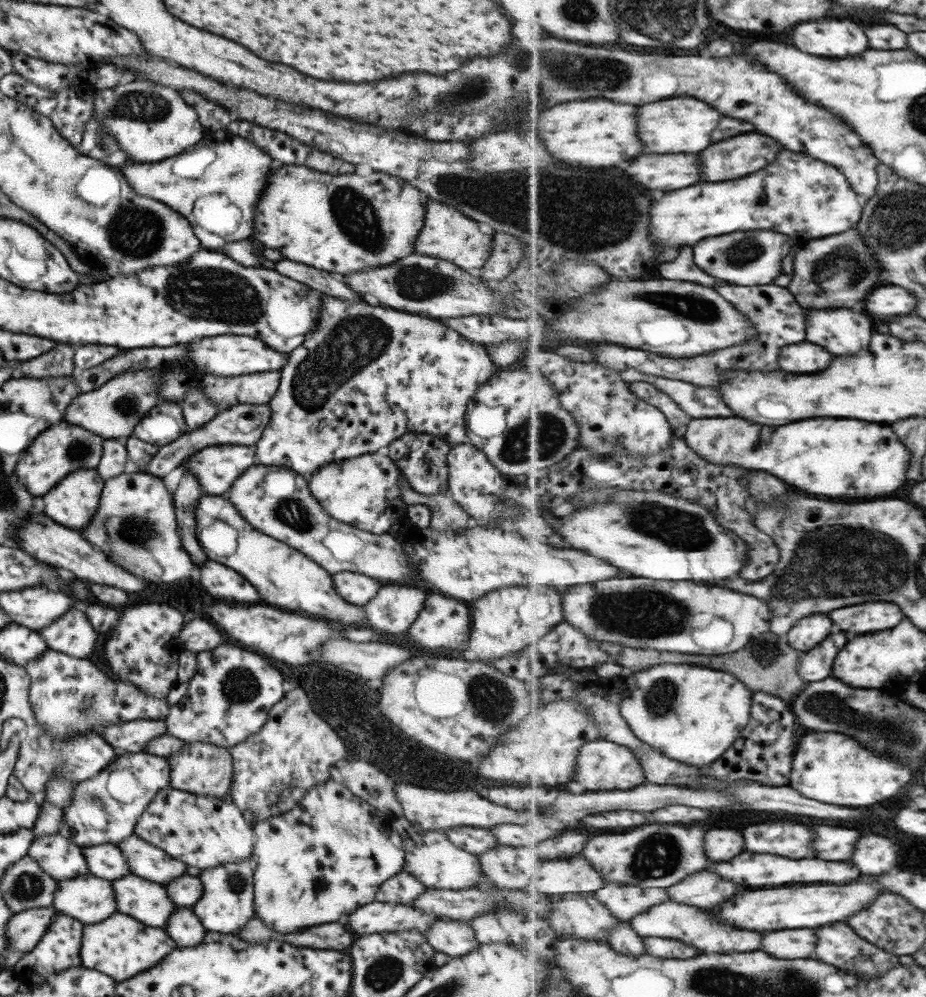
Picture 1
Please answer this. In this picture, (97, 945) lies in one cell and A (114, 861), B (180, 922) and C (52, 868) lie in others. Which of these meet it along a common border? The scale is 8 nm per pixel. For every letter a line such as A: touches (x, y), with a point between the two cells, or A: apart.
A: apart
B: touches (169, 937)
C: apart

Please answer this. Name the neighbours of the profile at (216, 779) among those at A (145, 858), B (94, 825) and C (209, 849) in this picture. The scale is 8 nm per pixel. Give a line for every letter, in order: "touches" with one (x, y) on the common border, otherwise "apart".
A: apart
B: touches (168, 771)
C: touches (193, 793)

